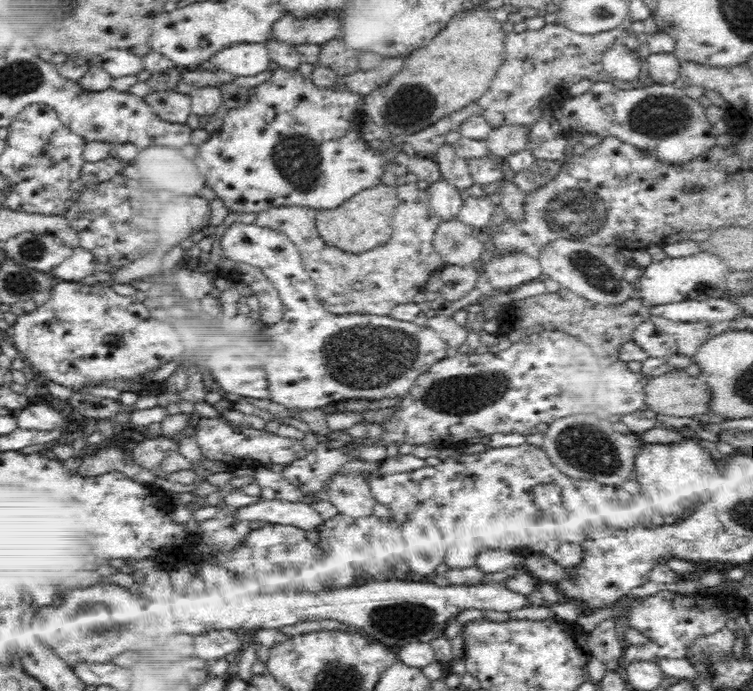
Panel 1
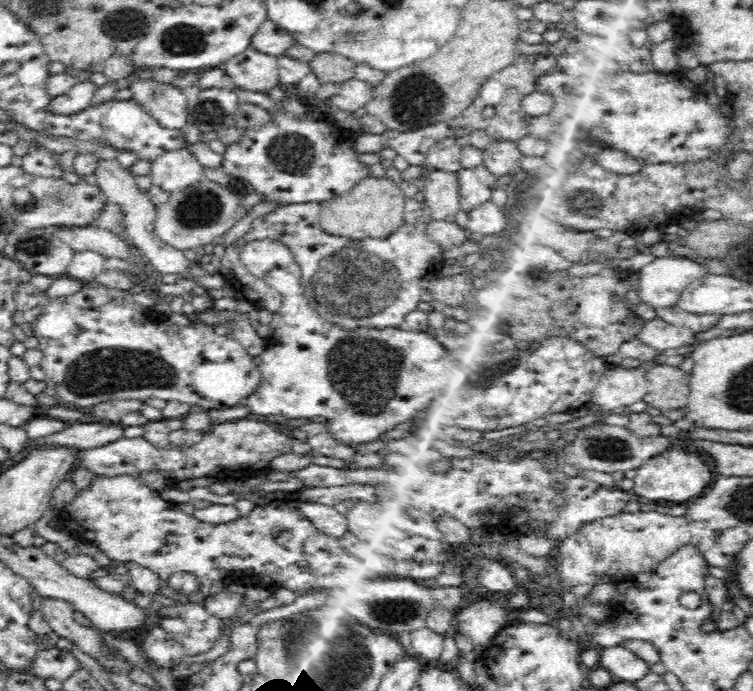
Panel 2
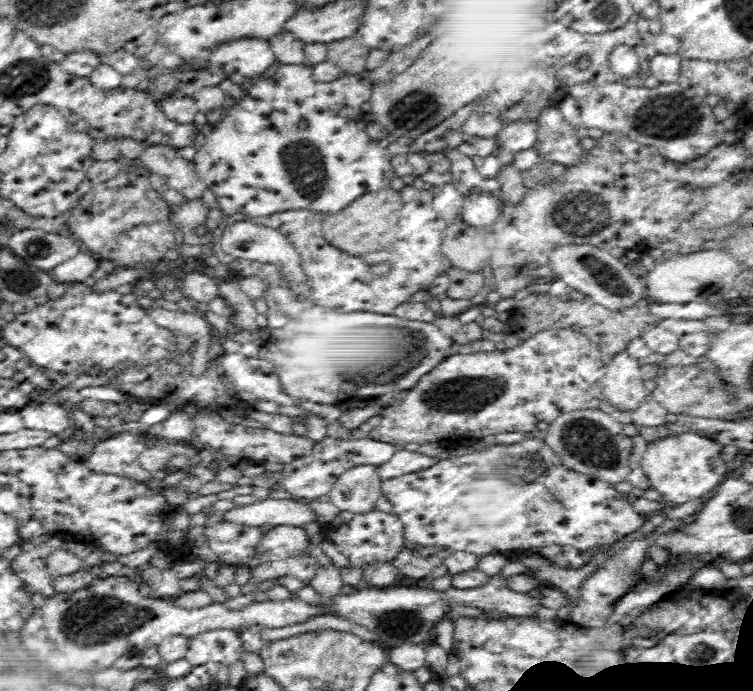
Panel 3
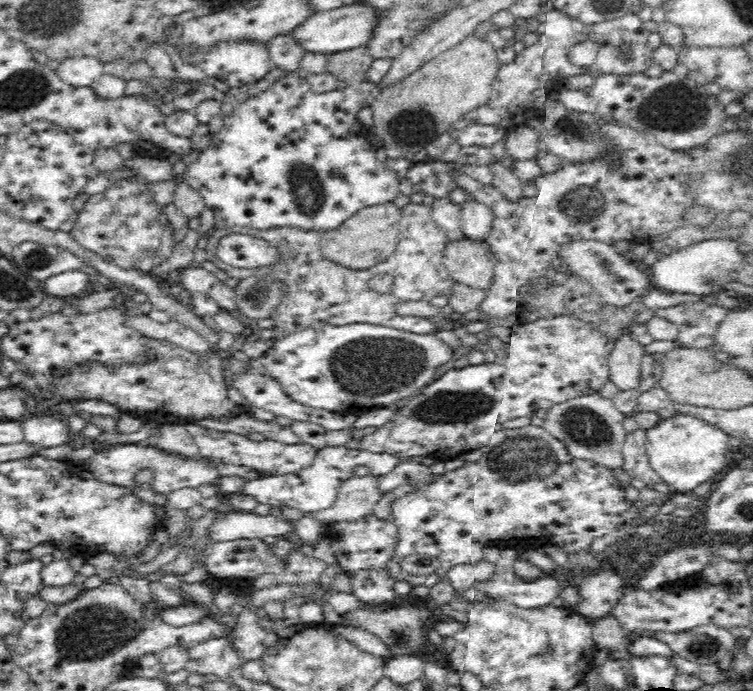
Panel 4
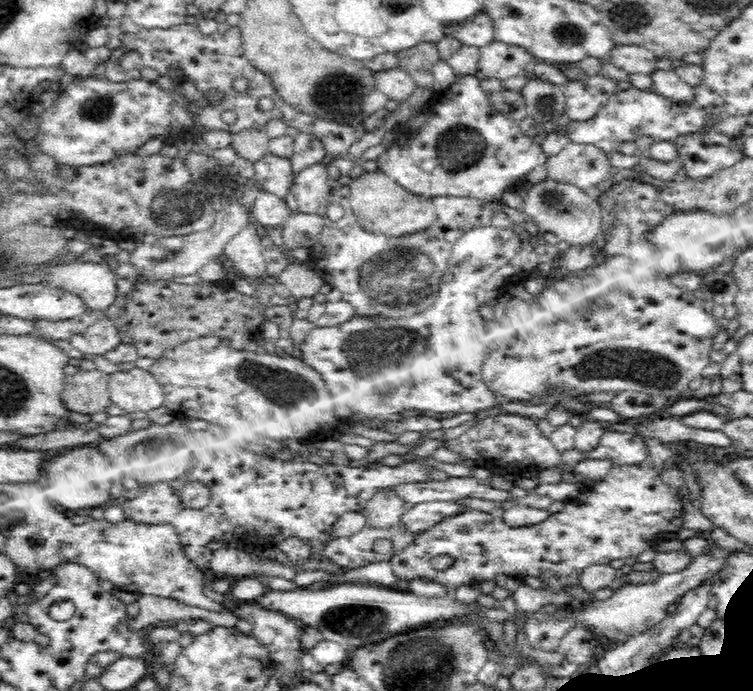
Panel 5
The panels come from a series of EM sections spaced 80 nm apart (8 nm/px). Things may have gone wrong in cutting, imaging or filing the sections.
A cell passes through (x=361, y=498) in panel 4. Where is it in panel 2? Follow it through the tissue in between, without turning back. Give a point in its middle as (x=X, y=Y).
(x=366, y=520)

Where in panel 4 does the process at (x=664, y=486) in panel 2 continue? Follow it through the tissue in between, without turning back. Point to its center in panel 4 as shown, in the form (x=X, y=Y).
(x=684, y=451)

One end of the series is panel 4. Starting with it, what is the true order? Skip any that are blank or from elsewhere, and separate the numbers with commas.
4, 3, 1, 5, 2

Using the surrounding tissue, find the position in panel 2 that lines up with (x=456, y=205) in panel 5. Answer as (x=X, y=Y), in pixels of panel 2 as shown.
(x=297, y=214)

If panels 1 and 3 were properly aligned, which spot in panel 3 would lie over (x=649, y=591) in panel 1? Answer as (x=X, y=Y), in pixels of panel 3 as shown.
(x=644, y=592)

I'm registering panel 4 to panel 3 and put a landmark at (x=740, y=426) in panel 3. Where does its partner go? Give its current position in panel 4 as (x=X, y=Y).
(x=741, y=415)

